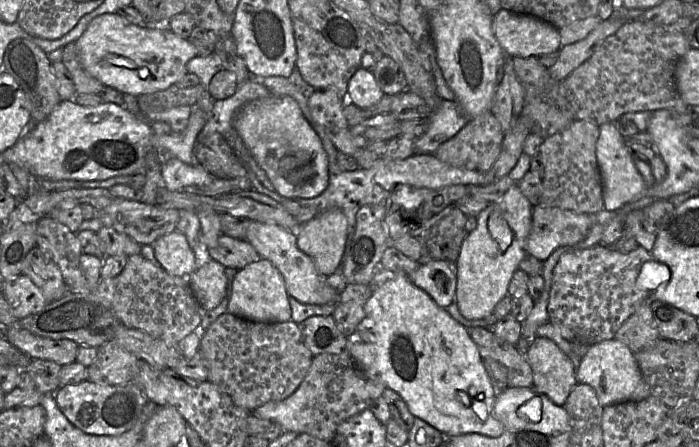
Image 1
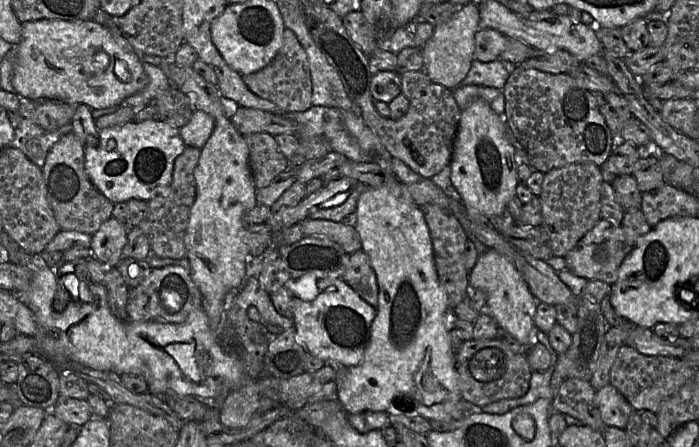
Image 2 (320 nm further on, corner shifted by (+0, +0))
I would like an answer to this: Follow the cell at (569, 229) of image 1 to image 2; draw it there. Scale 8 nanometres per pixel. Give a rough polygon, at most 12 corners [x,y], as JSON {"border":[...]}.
{"border":[[601,218],[564,258],[571,273],[614,285],[633,248]]}

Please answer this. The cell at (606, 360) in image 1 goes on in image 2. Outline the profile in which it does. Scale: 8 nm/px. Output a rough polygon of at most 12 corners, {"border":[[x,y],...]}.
{"border":[[611,383],[596,391],[606,426],[625,429],[634,409]]}

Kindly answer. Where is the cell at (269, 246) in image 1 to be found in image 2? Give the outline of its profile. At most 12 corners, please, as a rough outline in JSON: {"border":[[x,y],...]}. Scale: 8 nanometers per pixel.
{"border":[[343,279],[292,293],[297,338],[335,367],[362,362],[376,309]]}

